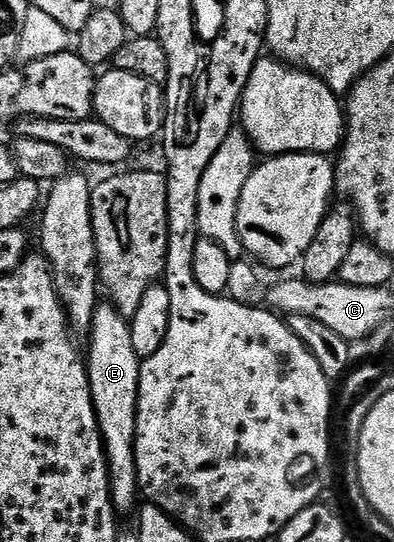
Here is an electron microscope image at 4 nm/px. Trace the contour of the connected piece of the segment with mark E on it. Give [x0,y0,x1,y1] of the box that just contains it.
[87,304,142,516]

